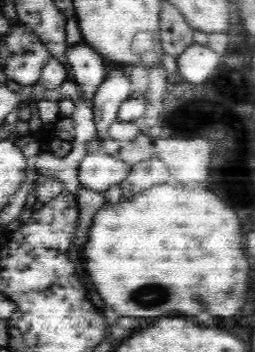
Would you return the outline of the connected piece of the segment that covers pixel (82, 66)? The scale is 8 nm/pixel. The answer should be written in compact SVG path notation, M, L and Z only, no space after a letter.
M85 40L69 46L65 56L66 65L73 70L76 84L91 98L108 74L109 67L105 60Z

